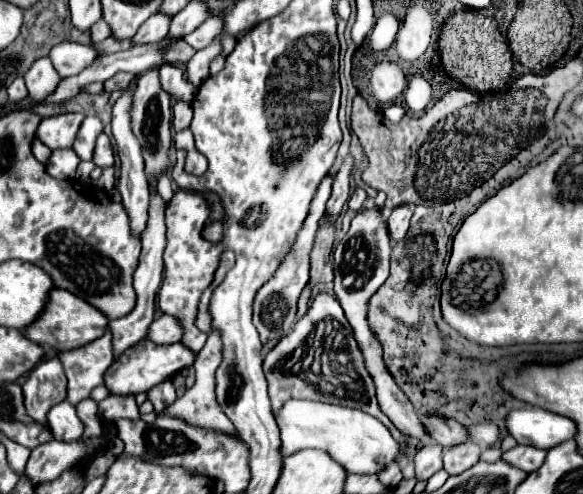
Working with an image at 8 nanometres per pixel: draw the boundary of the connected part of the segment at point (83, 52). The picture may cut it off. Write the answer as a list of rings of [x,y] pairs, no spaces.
[[[63,41],[51,49],[49,57],[51,57],[57,73],[61,77],[69,77],[69,75],[75,75],[77,71],[83,71],[85,67],[89,67],[95,61],[97,51],[91,45]]]

